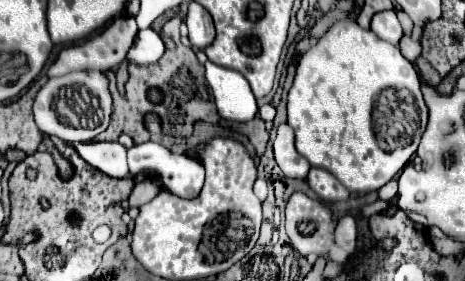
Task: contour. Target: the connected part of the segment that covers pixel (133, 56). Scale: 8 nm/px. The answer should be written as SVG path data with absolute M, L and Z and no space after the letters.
M149 27L149 29L139 31L139 35L135 37L135 43L129 49L125 61L129 65L135 63L139 67L147 67L147 65L157 63L163 53L165 53L165 45L163 45L161 35L155 29Z

